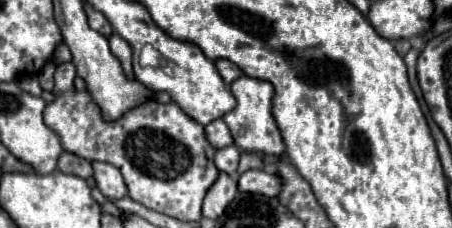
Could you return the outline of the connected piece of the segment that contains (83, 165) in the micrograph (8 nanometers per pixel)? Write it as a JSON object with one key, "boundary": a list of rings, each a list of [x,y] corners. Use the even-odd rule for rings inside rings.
{"boundary":[[[61,155],[57,169],[63,171],[63,173],[77,175],[81,179],[89,179],[93,175],[91,163],[87,159],[83,159],[83,157],[77,157],[77,155]]]}

